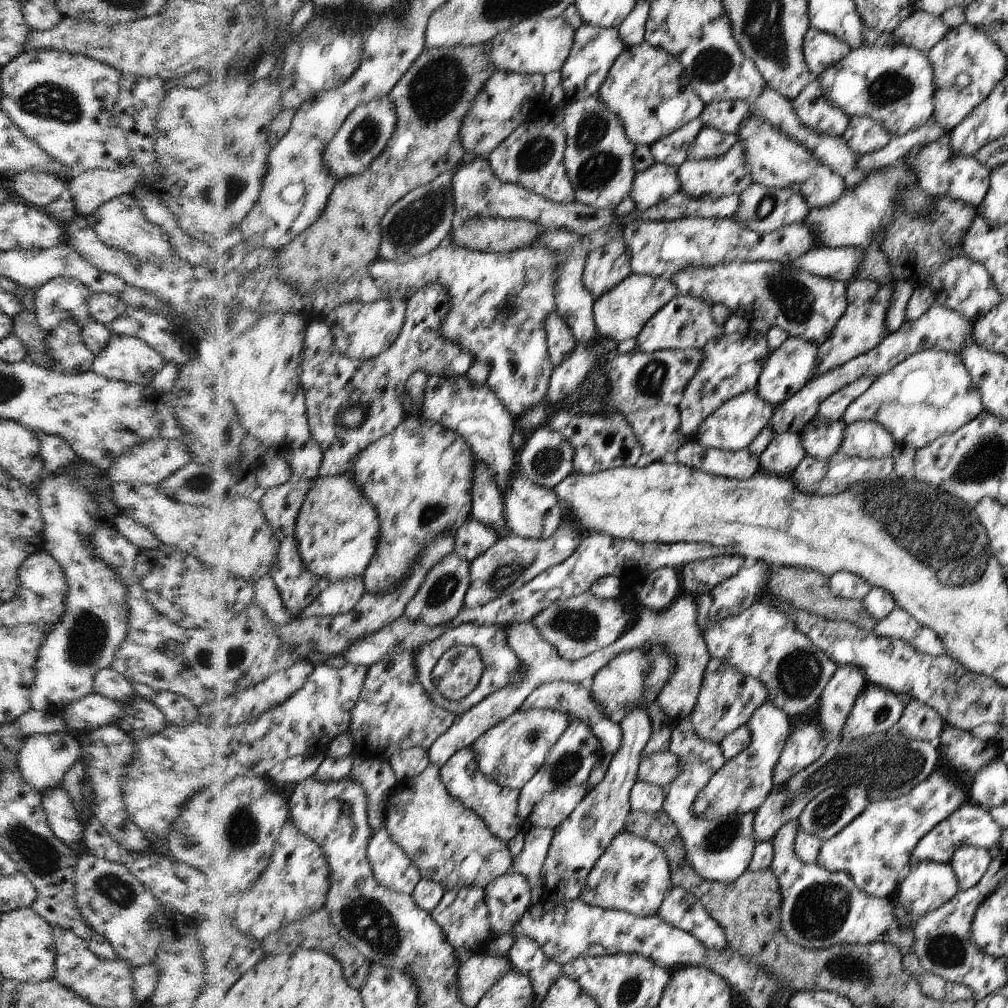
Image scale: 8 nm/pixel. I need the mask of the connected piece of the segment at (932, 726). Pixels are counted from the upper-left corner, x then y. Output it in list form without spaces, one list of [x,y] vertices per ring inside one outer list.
[[[907,698],[897,728],[908,740],[936,743],[942,734],[944,722],[936,709],[916,699]]]

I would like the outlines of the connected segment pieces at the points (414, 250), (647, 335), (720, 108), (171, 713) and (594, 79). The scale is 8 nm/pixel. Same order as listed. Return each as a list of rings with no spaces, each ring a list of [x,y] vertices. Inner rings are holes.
[[[454,170],[441,174],[429,185],[420,186],[405,196],[382,221],[383,234],[381,258],[406,264],[411,260],[432,254],[446,240],[451,239],[457,227],[456,196],[454,194]]]
[[[678,293],[641,330],[636,338],[636,348],[647,353],[656,353],[666,349],[701,349],[708,345],[710,340],[720,337],[723,333],[724,327],[713,321],[709,303]]]
[[[720,101],[705,105],[699,117],[705,127],[737,135],[750,112],[747,101]]]
[[[157,692],[152,703],[162,711],[166,722],[170,725],[188,726],[188,724],[194,724],[197,720],[198,709],[194,706],[194,703],[179,694]]]
[[[583,22],[578,28],[578,42],[574,42],[574,54],[569,54],[568,60],[561,68],[564,102],[584,100],[596,95],[609,76],[613,62],[621,56],[625,47],[618,27],[604,28]]]

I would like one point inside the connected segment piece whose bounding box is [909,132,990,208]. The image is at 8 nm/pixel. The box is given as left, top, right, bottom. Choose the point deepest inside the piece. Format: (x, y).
(963, 177)

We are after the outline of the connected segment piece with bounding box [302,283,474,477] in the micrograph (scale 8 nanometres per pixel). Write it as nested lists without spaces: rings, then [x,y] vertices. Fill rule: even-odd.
[[[432,283],[420,290],[417,295],[414,295],[408,301],[405,329],[396,344],[380,356],[365,361],[350,358],[341,352],[337,347],[334,327],[327,319],[310,323],[304,353],[305,365],[302,366],[302,386],[305,387],[308,395],[311,430],[314,438],[325,450],[322,477],[333,477],[354,471],[356,462],[360,460],[362,452],[385,436],[392,434],[402,424],[402,421],[408,418],[406,400],[408,400],[409,396],[406,384],[412,378],[412,374],[425,370],[429,375],[440,375],[442,378],[446,378],[449,376],[462,376],[470,368],[473,363],[472,360],[474,360],[472,354],[468,350],[462,350],[460,344],[454,344],[452,340],[442,336],[442,326],[444,326],[444,320],[450,314],[450,306],[452,306],[452,298],[450,298],[450,290],[446,286]],[[352,406],[368,408],[368,412],[364,414],[364,424],[360,428],[348,428],[340,420]]]

